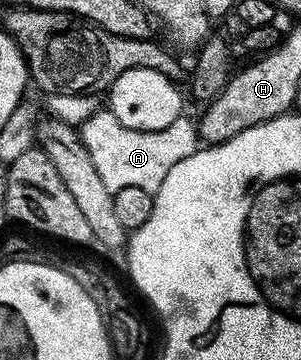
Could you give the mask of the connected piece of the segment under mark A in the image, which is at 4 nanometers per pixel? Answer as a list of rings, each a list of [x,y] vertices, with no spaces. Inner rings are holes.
[[[96,109],[89,119],[79,124],[80,139],[90,153],[90,161],[94,161],[94,169],[98,169],[98,177],[102,177],[102,185],[112,192],[127,189],[130,185],[137,189],[155,192],[166,181],[166,173],[178,165],[178,161],[186,161],[196,151],[201,150],[202,140],[195,118],[187,119],[187,114],[180,114],[166,129],[157,131],[139,131],[126,129],[107,109]]]

